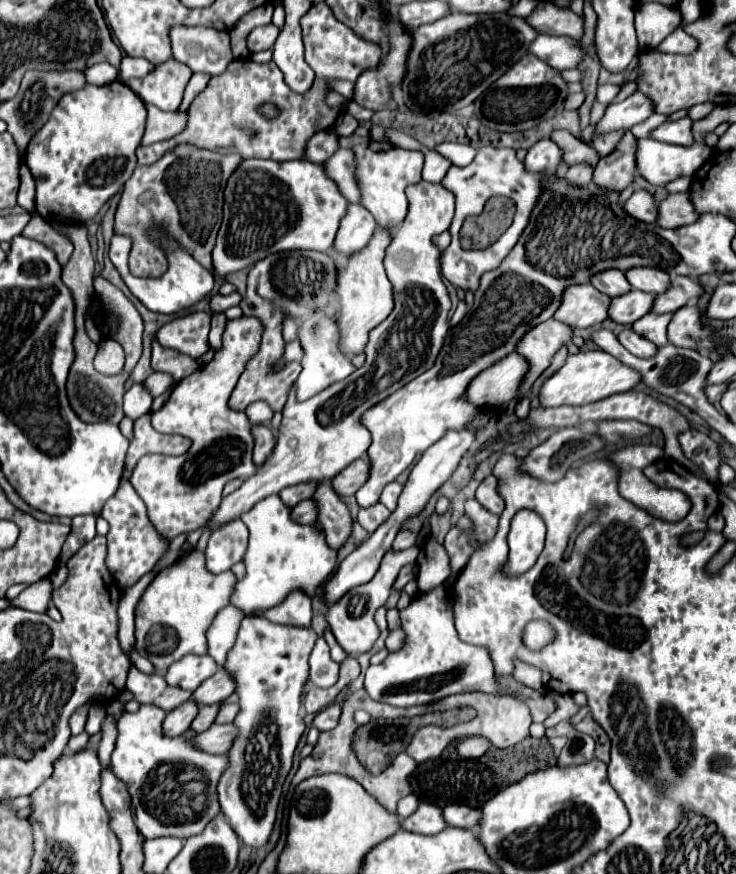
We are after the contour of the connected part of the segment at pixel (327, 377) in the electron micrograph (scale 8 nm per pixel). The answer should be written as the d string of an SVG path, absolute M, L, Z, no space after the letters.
M316 311L314 315L306 317L298 329L298 341L302 345L304 357L302 357L302 373L296 379L296 399L306 401L314 397L316 393L324 391L328 385L346 379L356 367L352 365L350 357L340 351L340 331L336 321L328 319L322 311Z

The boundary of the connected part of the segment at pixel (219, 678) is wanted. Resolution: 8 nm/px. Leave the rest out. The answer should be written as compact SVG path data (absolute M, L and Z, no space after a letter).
M218 669L214 677L206 679L192 693L192 701L196 701L196 705L214 705L218 701L224 701L232 693L234 693L234 681L230 681L230 675L224 669Z

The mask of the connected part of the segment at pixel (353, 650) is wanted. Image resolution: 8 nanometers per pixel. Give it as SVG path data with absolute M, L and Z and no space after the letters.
M410 547L410 549L404 549L404 551L394 551L394 549L388 549L386 555L382 557L382 563L378 567L378 573L364 585L358 585L354 589L350 589L348 593L344 593L334 605L328 607L328 613L326 613L326 621L330 625L330 631L334 633L336 641L340 643L340 647L348 653L348 655L360 655L360 653L366 653L372 649L374 641L378 639L380 631L374 623L374 613L378 607L382 607L388 597L390 597L390 587L398 575L398 571L408 565L408 563L414 563L416 561L416 555L418 555L418 547Z

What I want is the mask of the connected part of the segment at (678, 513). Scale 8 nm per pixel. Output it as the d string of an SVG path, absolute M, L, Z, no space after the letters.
M640 443L640 445L628 445L624 449L618 449L614 451L612 455L608 455L606 459L618 469L618 491L624 499L632 501L634 505L646 509L648 513L654 513L654 517L662 517L666 521L680 521L682 517L686 517L686 513L690 511L690 501L684 493L678 493L678 491L672 491L672 489L658 489L654 483L650 483L642 469L646 465L656 462L658 459L664 456L664 450L656 445L646 445L646 443Z

